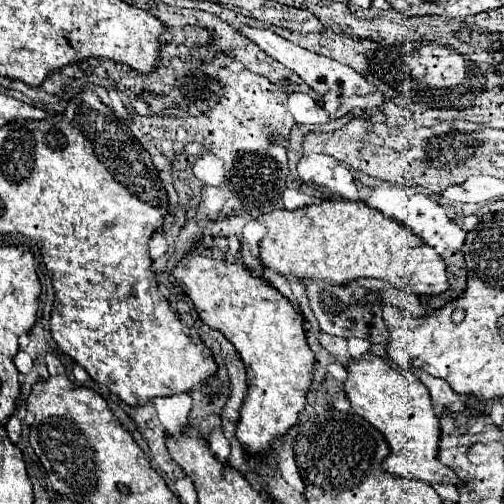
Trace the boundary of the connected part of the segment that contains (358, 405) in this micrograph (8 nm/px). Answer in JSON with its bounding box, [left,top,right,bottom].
[344,353,460,485]

